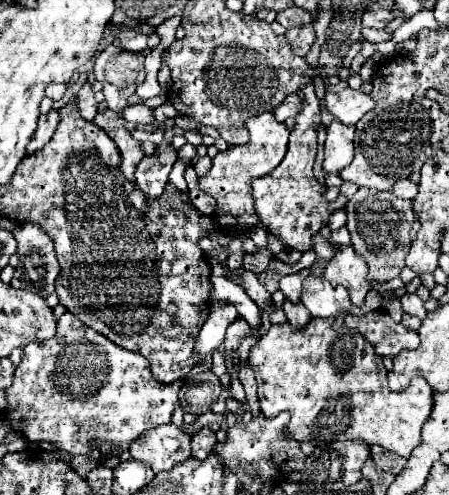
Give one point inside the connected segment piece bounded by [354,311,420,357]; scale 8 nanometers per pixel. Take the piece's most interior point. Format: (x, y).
(387, 339)

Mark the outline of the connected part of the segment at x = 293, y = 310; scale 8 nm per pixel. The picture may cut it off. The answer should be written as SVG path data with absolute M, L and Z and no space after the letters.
M284 301L282 305L286 317L288 317L288 323L292 325L292 329L304 329L306 323L310 323L310 315L308 311L298 303L298 305L292 305L290 301Z

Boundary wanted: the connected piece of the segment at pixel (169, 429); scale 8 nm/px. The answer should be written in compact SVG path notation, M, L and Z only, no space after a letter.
M168 423L142 433L128 451L132 459L148 463L154 473L160 473L190 457L190 437L180 427Z

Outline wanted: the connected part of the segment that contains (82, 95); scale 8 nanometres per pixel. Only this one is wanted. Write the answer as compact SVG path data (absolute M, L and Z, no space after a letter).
M86 83L78 95L76 95L76 105L78 105L78 111L80 115L86 119L86 121L94 121L94 115L96 115L96 99L94 99L94 91L90 87L90 83Z

